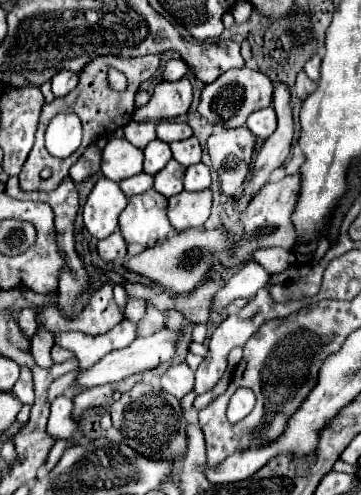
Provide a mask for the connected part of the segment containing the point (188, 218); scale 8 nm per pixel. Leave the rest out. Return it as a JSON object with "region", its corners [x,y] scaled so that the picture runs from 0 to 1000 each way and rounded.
{"region":[[[504,386],[465,402],[465,442],[488,467],[526,463],[526,459],[560,459],[571,442],[582,438],[587,422],[587,386],[548,386],[521,390]]]}

